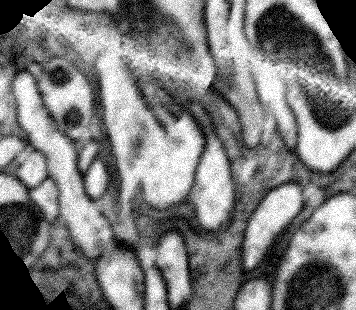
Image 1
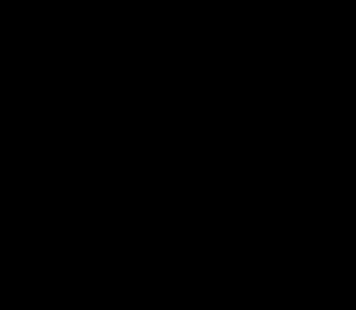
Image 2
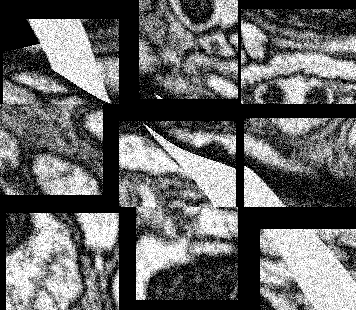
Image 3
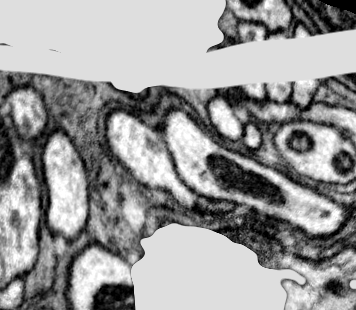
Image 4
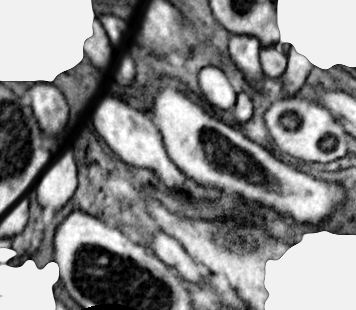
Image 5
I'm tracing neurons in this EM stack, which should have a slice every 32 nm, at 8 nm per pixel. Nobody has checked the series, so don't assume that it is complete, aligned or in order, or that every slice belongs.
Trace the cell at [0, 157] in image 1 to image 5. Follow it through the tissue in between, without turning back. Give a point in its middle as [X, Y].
[298, 61]

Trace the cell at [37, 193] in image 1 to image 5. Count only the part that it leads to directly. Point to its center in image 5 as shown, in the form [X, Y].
[245, 51]

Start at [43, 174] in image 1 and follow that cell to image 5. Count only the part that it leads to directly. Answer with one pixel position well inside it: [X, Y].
[273, 59]

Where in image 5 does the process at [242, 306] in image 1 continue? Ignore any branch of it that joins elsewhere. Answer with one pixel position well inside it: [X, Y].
[50, 109]

